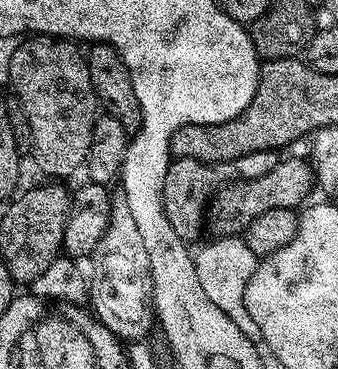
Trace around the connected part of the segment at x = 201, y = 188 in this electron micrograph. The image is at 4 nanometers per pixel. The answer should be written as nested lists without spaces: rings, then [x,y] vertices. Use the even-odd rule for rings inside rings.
[[[274,149],[257,151],[253,155],[245,155],[234,162],[226,161],[216,165],[206,165],[197,159],[174,158],[165,171],[165,187],[163,188],[165,215],[169,215],[169,223],[173,227],[173,231],[177,231],[177,235],[181,235],[185,239],[191,239],[197,229],[198,219],[200,222],[201,216],[204,214],[205,202],[208,200],[209,194],[228,179],[234,178],[235,169],[243,169],[244,178],[259,177],[265,171],[272,169],[280,159],[280,154]]]

